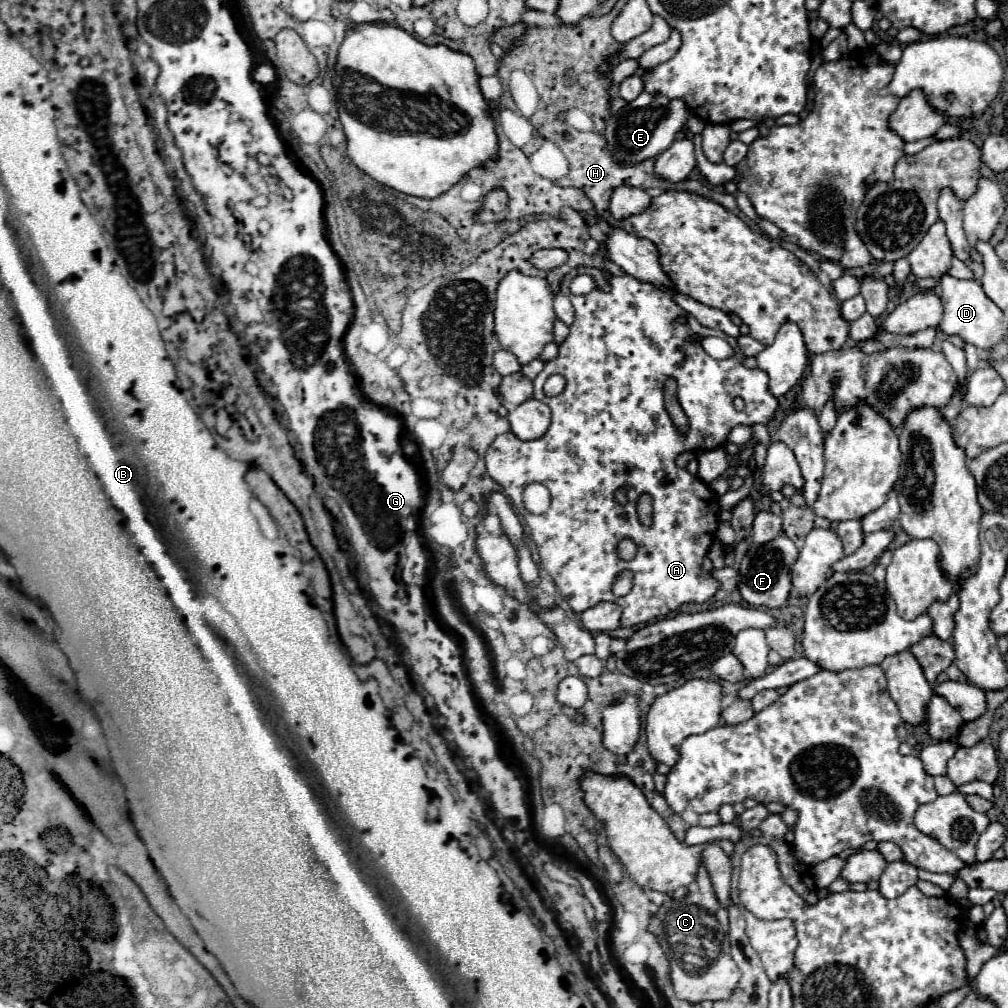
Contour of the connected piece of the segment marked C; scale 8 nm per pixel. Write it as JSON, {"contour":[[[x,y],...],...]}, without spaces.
{"contour":[[[699,863],[697,879],[689,887],[689,895],[683,899],[665,901],[649,923],[649,933],[657,937],[669,961],[671,983],[679,999],[699,1003],[705,999],[717,1001],[731,997],[731,991],[739,983],[741,973],[729,953],[727,929],[727,909],[719,903],[705,865]]]}

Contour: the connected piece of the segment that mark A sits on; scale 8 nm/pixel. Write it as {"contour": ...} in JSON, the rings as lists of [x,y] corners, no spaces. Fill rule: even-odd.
{"contour":[[[577,267],[565,275],[561,293],[571,299],[575,307],[575,321],[569,327],[569,337],[559,345],[559,355],[553,361],[547,361],[543,371],[533,381],[533,395],[551,409],[551,425],[547,433],[535,441],[521,441],[513,433],[499,435],[485,455],[487,471],[513,501],[515,511],[525,517],[529,537],[539,551],[541,569],[553,577],[569,607],[575,613],[581,613],[589,607],[595,607],[599,601],[611,601],[623,609],[621,625],[635,627],[653,619],[661,619],[669,615],[669,611],[679,609],[683,603],[703,603],[713,597],[719,587],[719,583],[701,567],[701,559],[707,555],[719,525],[717,499],[707,483],[677,469],[675,457],[685,451],[721,447],[731,429],[737,425],[771,421],[777,411],[777,399],[767,389],[767,373],[757,367],[743,367],[741,361],[745,355],[741,353],[737,339],[727,337],[717,329],[699,325],[695,317],[685,315],[683,309],[671,301],[669,293],[657,285],[643,283],[631,275],[619,275],[609,281],[595,267]],[[581,273],[593,277],[595,289],[585,295],[573,295],[569,285]],[[677,317],[685,317],[687,321],[679,323]],[[693,333],[725,339],[733,347],[733,355],[727,359],[709,357],[701,345],[687,341],[687,337]],[[553,373],[563,373],[565,389],[555,397],[547,397],[543,393],[543,383]],[[669,377],[677,379],[677,399],[689,421],[687,433],[681,433],[675,427],[665,409],[663,385]],[[735,397],[745,401],[743,411],[733,407]],[[531,483],[543,483],[549,489],[551,509],[547,513],[533,515],[525,509],[523,491]],[[621,487],[625,487],[627,497],[623,505],[615,501],[615,493]],[[641,493],[649,493],[653,497],[651,525],[639,525],[637,501]],[[625,537],[633,539],[637,545],[637,555],[633,561],[623,561],[617,555],[617,543]],[[623,569],[633,571],[633,589],[625,597],[615,597],[611,585],[615,575]]]}

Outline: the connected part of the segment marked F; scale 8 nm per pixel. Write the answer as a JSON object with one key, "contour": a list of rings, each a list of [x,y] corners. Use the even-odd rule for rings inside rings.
{"contour":[[[779,535],[769,543],[753,545],[745,557],[739,563],[739,593],[741,597],[751,605],[763,605],[763,607],[783,607],[787,599],[791,597],[791,567],[797,559],[797,547],[795,543]]]}

